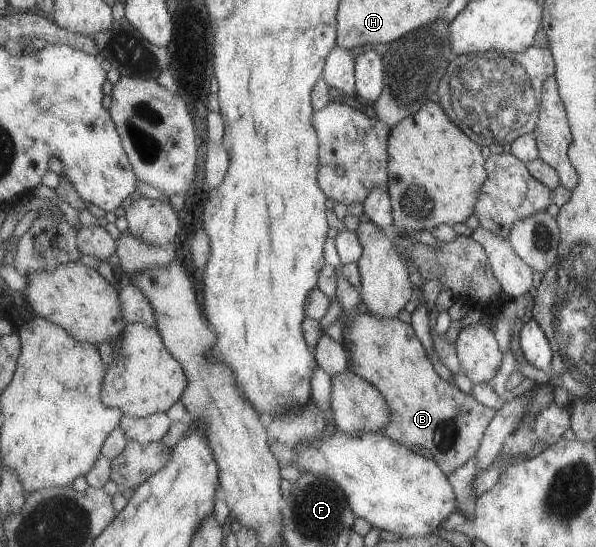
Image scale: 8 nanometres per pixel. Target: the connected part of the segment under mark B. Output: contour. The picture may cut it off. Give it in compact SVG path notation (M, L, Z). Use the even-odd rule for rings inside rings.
M358 313L349 321L343 322L341 337L343 348L345 345L348 368L373 387L377 387L388 404L389 414L392 417L389 418L389 424L385 429L380 430L384 436L404 446L426 448L446 474L456 470L477 452L481 438L489 422L493 420L496 410L482 406L474 400L474 397L462 393L452 382L445 382L438 376L410 323L400 321L398 317L378 318L372 313Z

